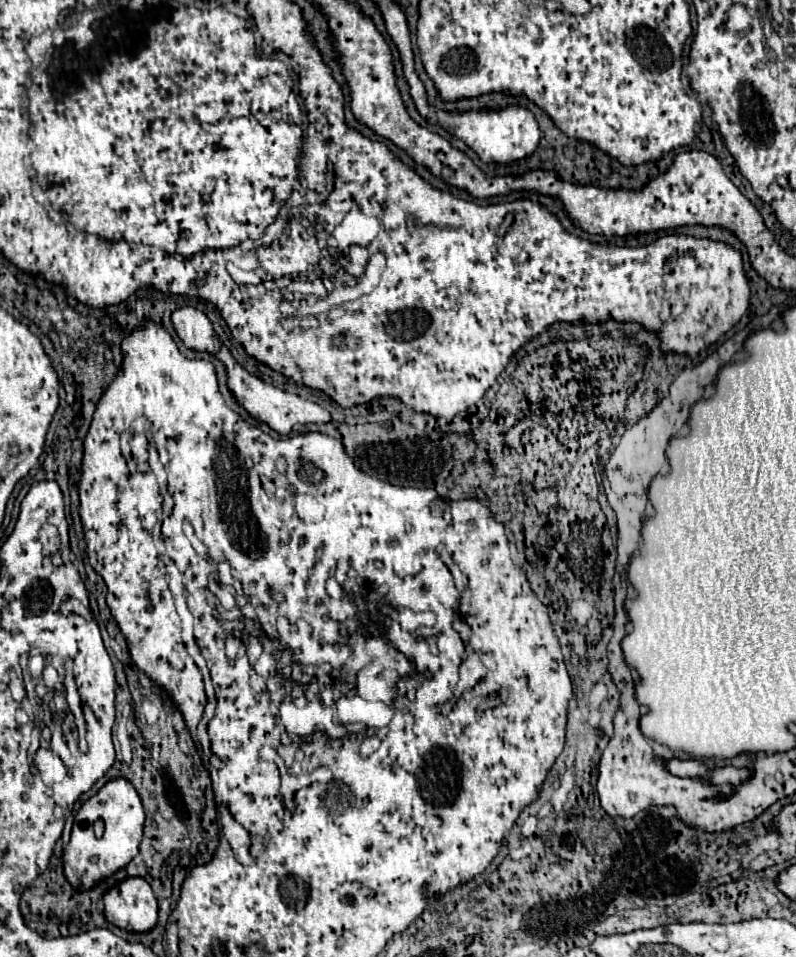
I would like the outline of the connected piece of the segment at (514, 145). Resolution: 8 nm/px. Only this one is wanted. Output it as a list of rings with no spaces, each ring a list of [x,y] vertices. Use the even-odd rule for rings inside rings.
[[[506,107],[502,111],[468,111],[468,113],[444,113],[438,111],[438,125],[450,135],[464,141],[482,163],[510,165],[530,157],[538,149],[540,131],[534,115],[524,107]]]

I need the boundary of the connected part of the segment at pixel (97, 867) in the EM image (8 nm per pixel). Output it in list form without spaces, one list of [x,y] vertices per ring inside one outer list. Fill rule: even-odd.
[[[126,779],[108,781],[94,797],[90,797],[80,807],[74,819],[72,835],[62,855],[66,881],[72,887],[82,885],[84,891],[90,891],[90,887],[98,885],[102,879],[124,869],[138,855],[138,845],[142,841],[142,827],[144,827],[144,809],[136,789]],[[98,819],[104,821],[104,835],[100,839],[96,839],[94,835],[94,823]]]

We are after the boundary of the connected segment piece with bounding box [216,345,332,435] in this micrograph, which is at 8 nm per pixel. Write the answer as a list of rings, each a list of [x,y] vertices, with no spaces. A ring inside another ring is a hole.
[[[222,346],[216,357],[226,365],[228,369],[228,387],[232,389],[232,393],[238,397],[240,405],[244,405],[244,409],[254,415],[256,419],[268,423],[274,431],[282,433],[282,435],[288,435],[292,431],[294,425],[306,425],[306,423],[328,423],[332,417],[330,413],[320,407],[318,403],[312,403],[308,399],[302,399],[300,395],[296,393],[288,393],[288,391],[280,391],[268,383],[264,383],[262,379],[258,379],[256,375],[248,373],[242,365],[238,365],[238,361],[233,358],[229,349],[226,346]]]

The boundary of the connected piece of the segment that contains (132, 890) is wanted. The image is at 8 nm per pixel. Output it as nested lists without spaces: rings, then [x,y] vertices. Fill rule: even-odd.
[[[132,877],[104,895],[104,915],[116,927],[130,933],[148,933],[158,923],[158,901],[150,885]]]

